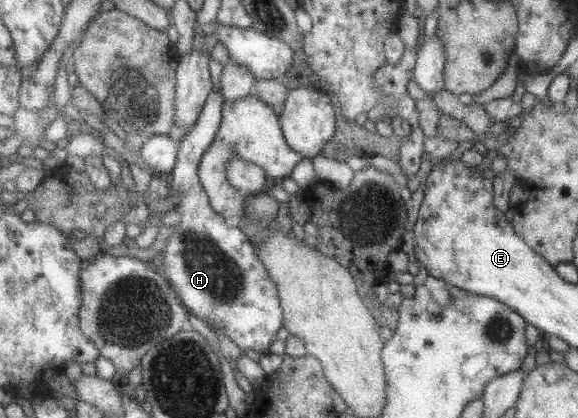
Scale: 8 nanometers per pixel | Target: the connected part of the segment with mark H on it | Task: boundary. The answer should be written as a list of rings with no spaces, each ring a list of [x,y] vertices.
[[[222,91],[210,98],[199,123],[181,142],[179,163],[168,176],[174,192],[183,197],[177,209],[182,219],[172,227],[162,270],[171,279],[191,314],[205,320],[215,332],[223,329],[223,333],[242,351],[253,349],[264,355],[269,353],[271,343],[283,327],[283,309],[277,285],[247,235],[241,229],[229,226],[223,214],[214,208],[200,173],[203,158],[223,125],[223,101]]]

